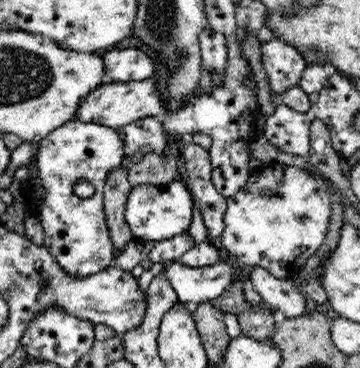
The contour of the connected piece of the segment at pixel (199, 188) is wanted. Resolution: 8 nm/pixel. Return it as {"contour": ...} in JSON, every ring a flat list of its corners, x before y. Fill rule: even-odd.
{"contour":[[185,144,178,151,181,161,185,164,186,172,188,173,188,181,191,185,192,198,197,205,198,215,200,215,205,223,206,241,215,246,215,242,221,238,225,229,225,210,227,208,227,199,215,189,212,182,212,168,210,152,198,144]]}

